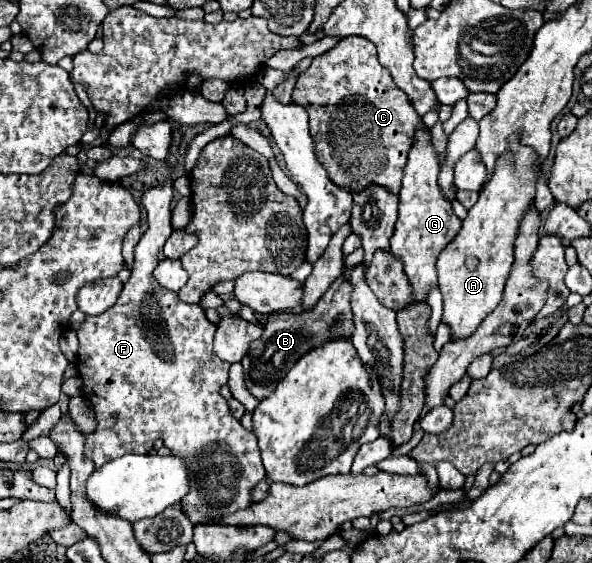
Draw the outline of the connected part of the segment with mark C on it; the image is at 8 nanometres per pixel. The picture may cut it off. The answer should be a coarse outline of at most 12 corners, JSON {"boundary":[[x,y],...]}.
{"boundary":[[367,38],[297,78],[317,160],[351,194],[399,192],[411,110]]}

